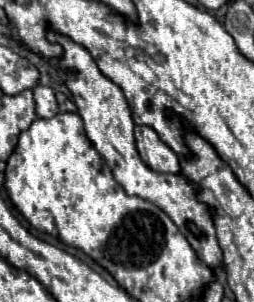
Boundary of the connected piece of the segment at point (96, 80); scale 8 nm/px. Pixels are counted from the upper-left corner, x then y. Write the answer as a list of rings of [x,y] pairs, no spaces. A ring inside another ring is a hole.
[[[48,31],[48,39],[54,43],[60,43],[64,47],[64,57],[60,59],[60,69],[66,73],[68,89],[72,91],[74,103],[78,107],[78,115],[84,121],[86,135],[92,141],[92,145],[98,149],[98,153],[104,157],[108,167],[112,169],[116,181],[126,189],[126,193],[142,197],[154,205],[158,205],[180,229],[180,233],[186,237],[190,247],[196,251],[198,259],[206,263],[210,269],[222,267],[222,247],[216,237],[216,227],[212,223],[212,209],[198,201],[200,185],[182,177],[182,175],[170,175],[170,173],[156,173],[152,171],[138,155],[136,141],[134,141],[134,121],[130,107],[124,99],[122,89],[114,85],[106,75],[102,75],[90,57],[90,53],[70,41],[64,35]],[[76,71],[76,75],[74,75]]]

